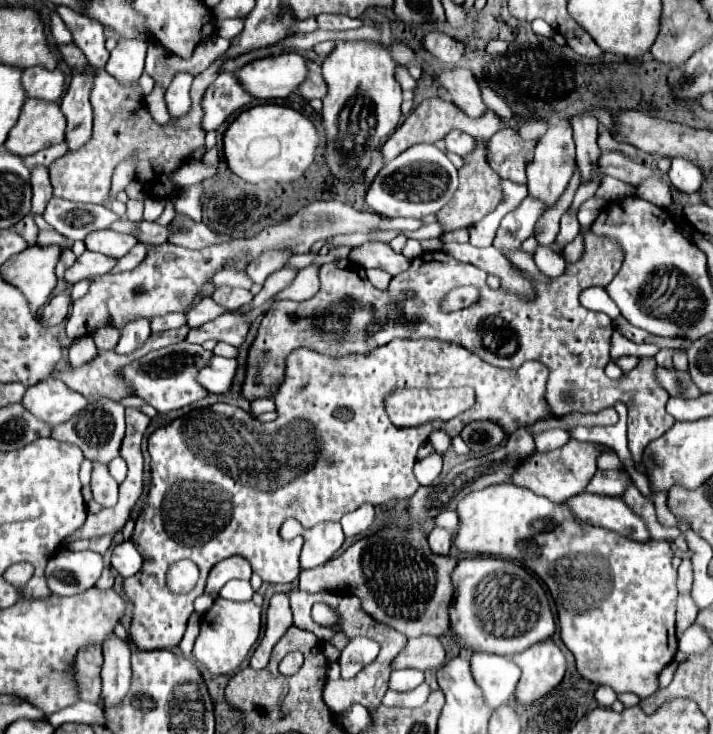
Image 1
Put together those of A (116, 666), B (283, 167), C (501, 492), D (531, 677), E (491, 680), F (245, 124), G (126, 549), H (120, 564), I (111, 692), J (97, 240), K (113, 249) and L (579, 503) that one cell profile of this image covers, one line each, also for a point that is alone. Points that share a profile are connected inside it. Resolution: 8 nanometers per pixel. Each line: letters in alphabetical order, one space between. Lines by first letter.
A I
B F
C
D
E
G H
J K
L

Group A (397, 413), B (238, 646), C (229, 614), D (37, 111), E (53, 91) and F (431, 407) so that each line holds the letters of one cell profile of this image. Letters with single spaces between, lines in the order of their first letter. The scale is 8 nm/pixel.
A F
B C
D
E

